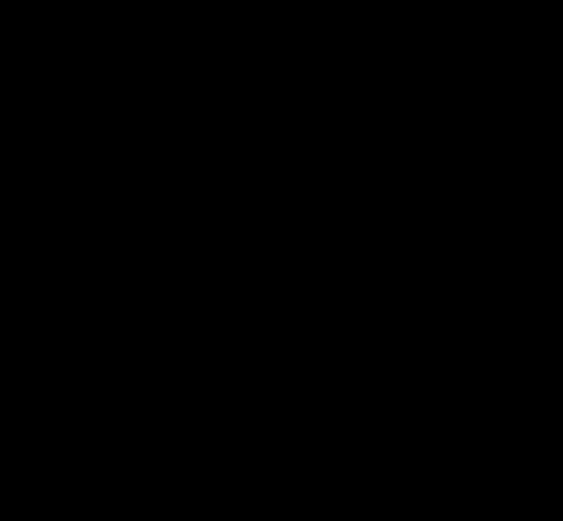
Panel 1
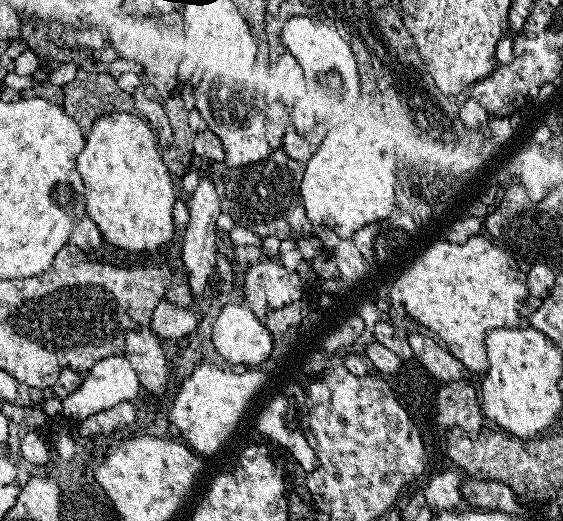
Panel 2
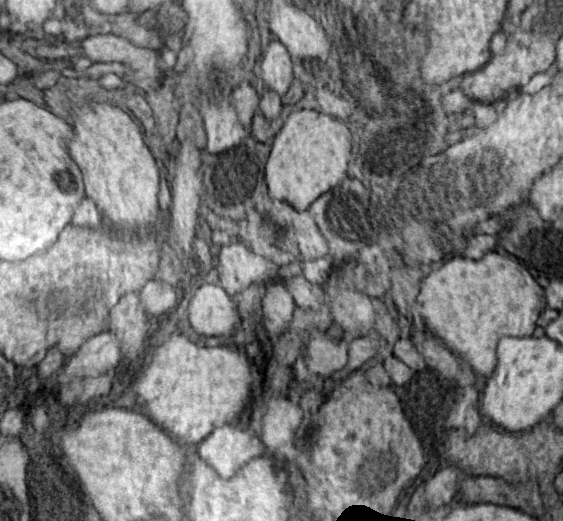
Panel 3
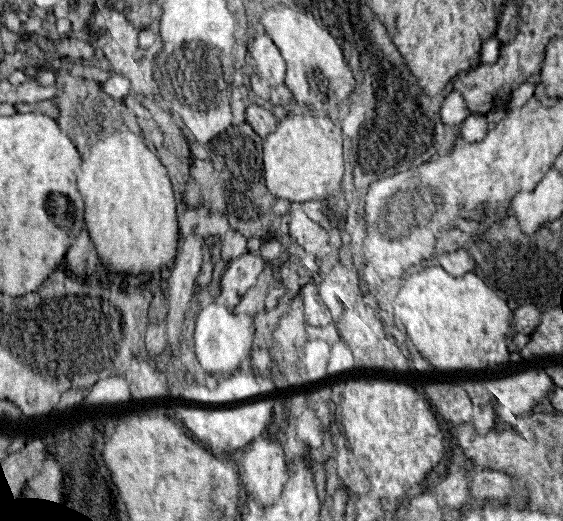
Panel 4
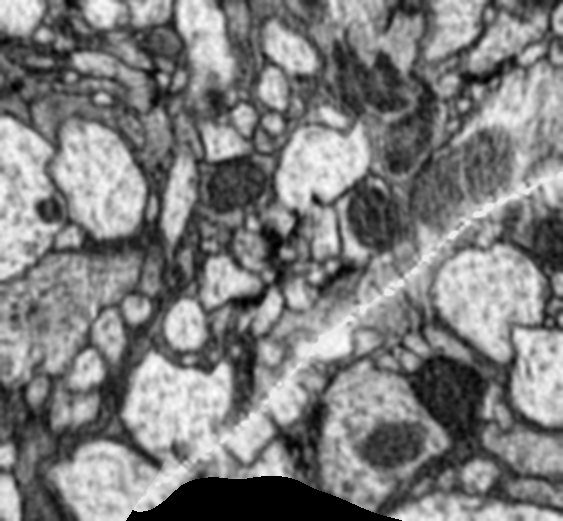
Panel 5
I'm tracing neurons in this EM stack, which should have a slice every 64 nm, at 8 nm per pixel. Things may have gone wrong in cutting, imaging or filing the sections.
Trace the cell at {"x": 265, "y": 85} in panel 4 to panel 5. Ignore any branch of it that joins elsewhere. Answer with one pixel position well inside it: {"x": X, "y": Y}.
{"x": 274, "y": 123}

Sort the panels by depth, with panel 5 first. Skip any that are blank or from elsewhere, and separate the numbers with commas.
5, 3, 2, 4

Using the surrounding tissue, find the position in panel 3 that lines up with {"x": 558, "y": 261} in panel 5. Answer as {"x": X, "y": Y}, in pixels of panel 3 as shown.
{"x": 554, "y": 272}

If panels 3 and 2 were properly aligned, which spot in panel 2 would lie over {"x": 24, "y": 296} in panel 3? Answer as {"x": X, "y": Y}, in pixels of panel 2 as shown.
{"x": 26, "y": 316}

